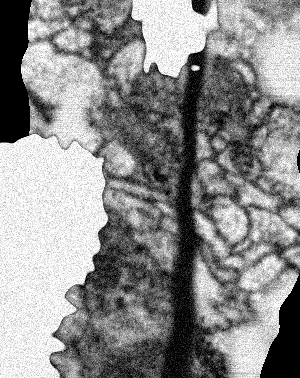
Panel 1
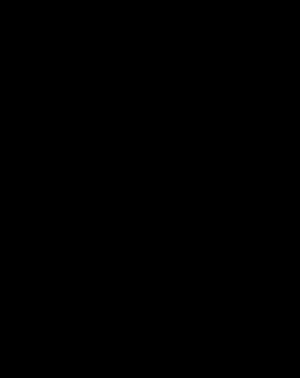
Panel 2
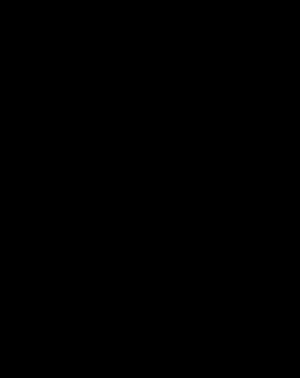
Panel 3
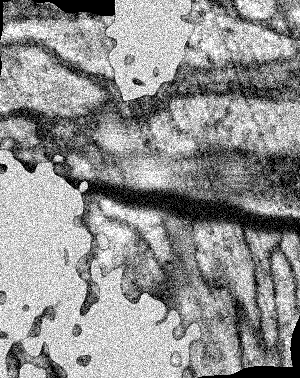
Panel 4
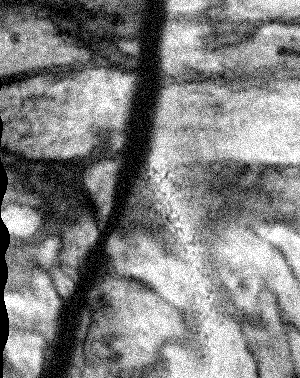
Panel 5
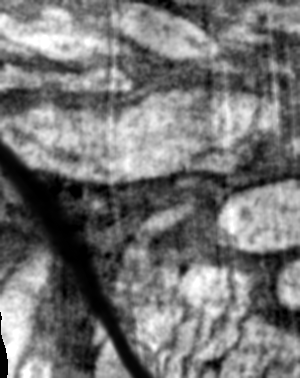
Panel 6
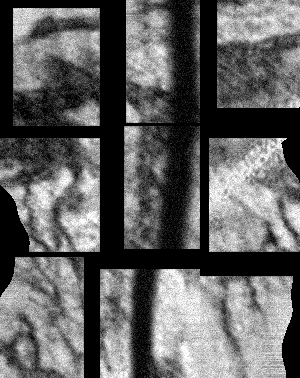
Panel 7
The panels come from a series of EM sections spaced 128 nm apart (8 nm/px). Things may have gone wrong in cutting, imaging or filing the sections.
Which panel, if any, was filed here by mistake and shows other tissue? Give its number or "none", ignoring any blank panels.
1

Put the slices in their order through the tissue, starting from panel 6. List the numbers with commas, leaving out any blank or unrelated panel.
6, 5, 4, 7

